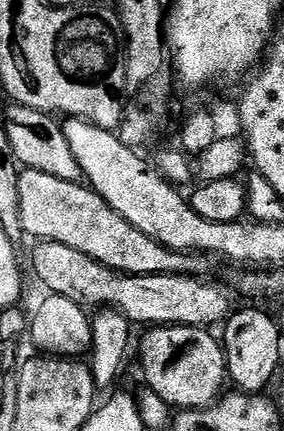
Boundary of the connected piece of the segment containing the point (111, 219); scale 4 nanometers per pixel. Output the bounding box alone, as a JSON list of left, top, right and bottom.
[19,170,206,276]

